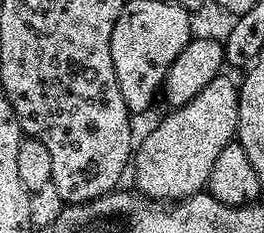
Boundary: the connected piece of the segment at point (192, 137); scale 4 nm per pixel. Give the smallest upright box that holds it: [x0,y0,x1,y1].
[133,73,239,201]

